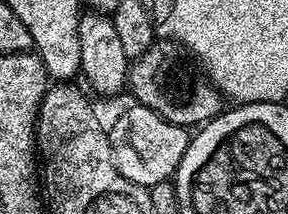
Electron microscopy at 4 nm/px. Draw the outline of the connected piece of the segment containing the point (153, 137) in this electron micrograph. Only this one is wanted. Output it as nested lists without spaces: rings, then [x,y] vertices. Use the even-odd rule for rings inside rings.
[[[137,103],[131,106],[119,115],[112,127],[109,126],[110,149],[114,153],[117,170],[129,182],[150,188],[156,183],[173,178],[180,160],[190,145],[191,134],[185,126],[163,119],[150,108]]]

